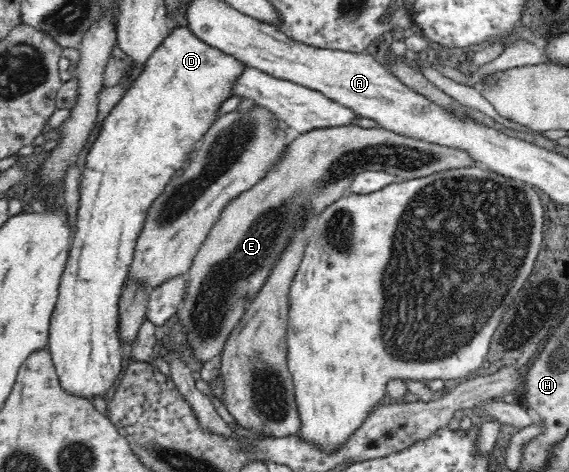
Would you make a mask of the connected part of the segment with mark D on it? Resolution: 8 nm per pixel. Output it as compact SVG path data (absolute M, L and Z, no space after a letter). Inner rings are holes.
M188 26L180 27L156 49L135 79L136 83L104 119L99 137L90 147L79 183L79 210L72 249L59 283L59 297L49 325L48 348L53 364L62 387L71 395L81 395L91 400L94 395L102 395L113 387L122 373L122 347L116 315L144 217L174 173L185 168L192 149L198 147L204 134L216 121L220 105L231 98L229 94L237 81L236 75L240 75L244 67L234 57L209 47L195 37Z

